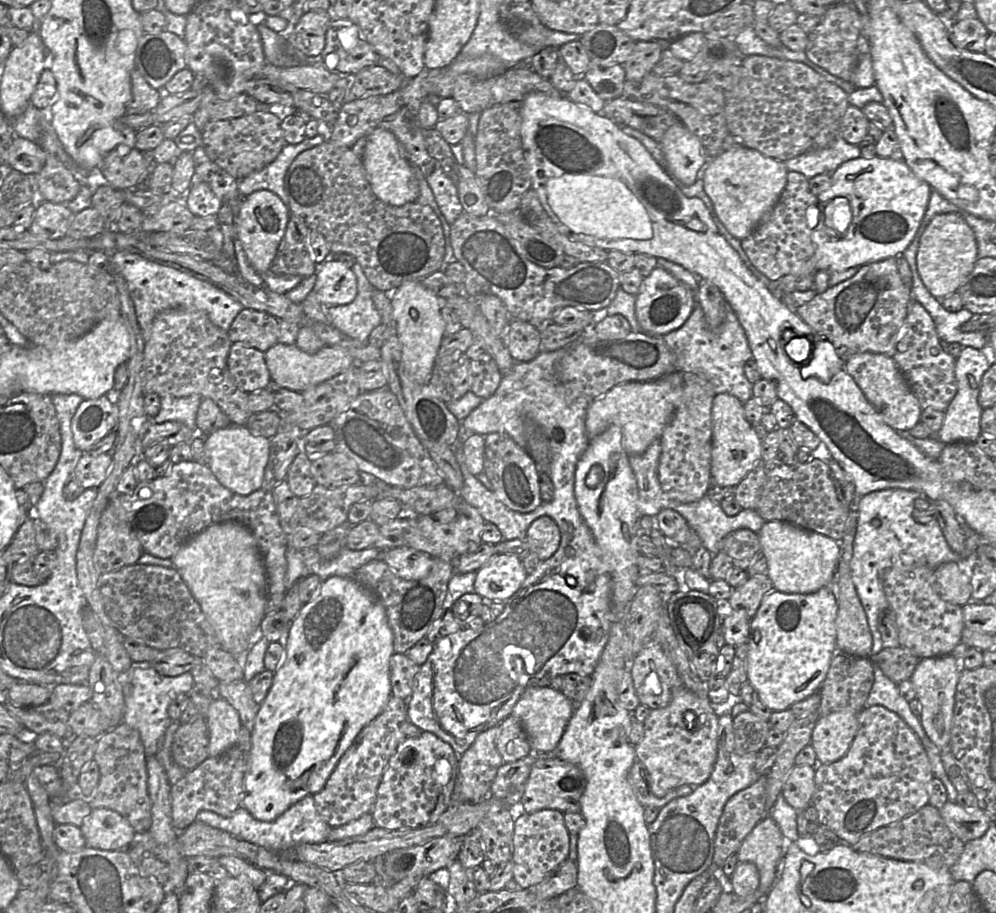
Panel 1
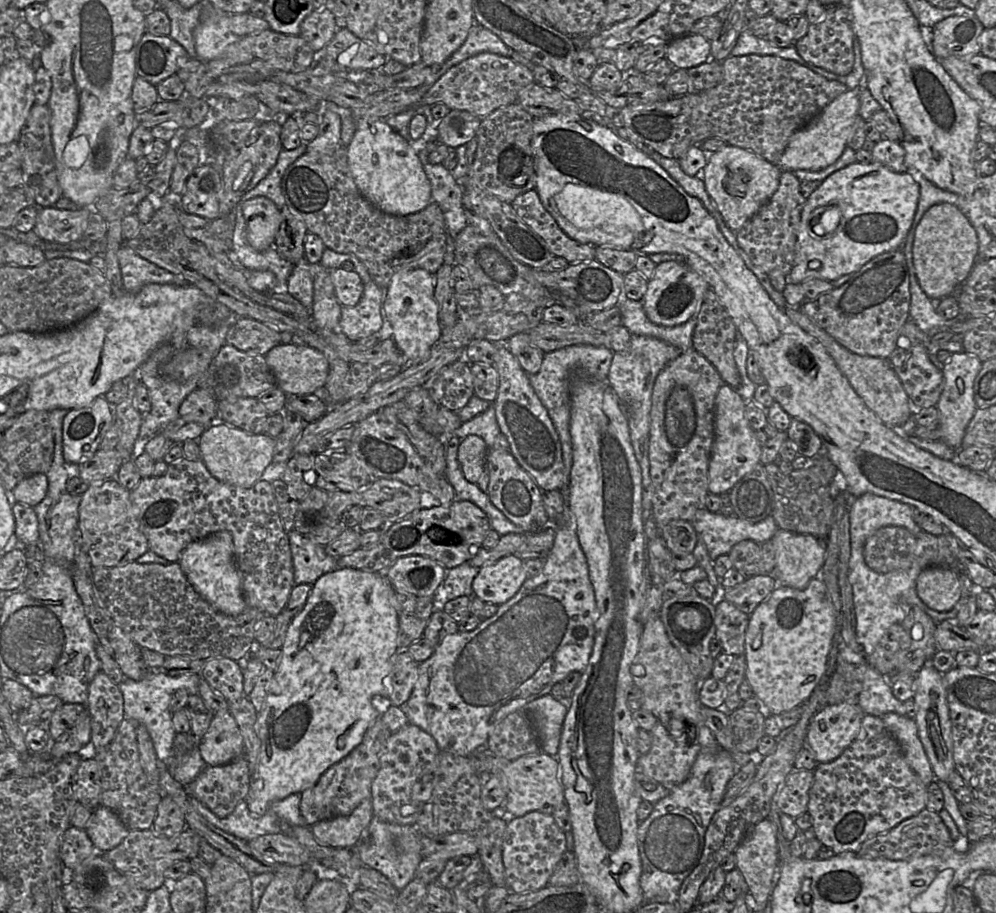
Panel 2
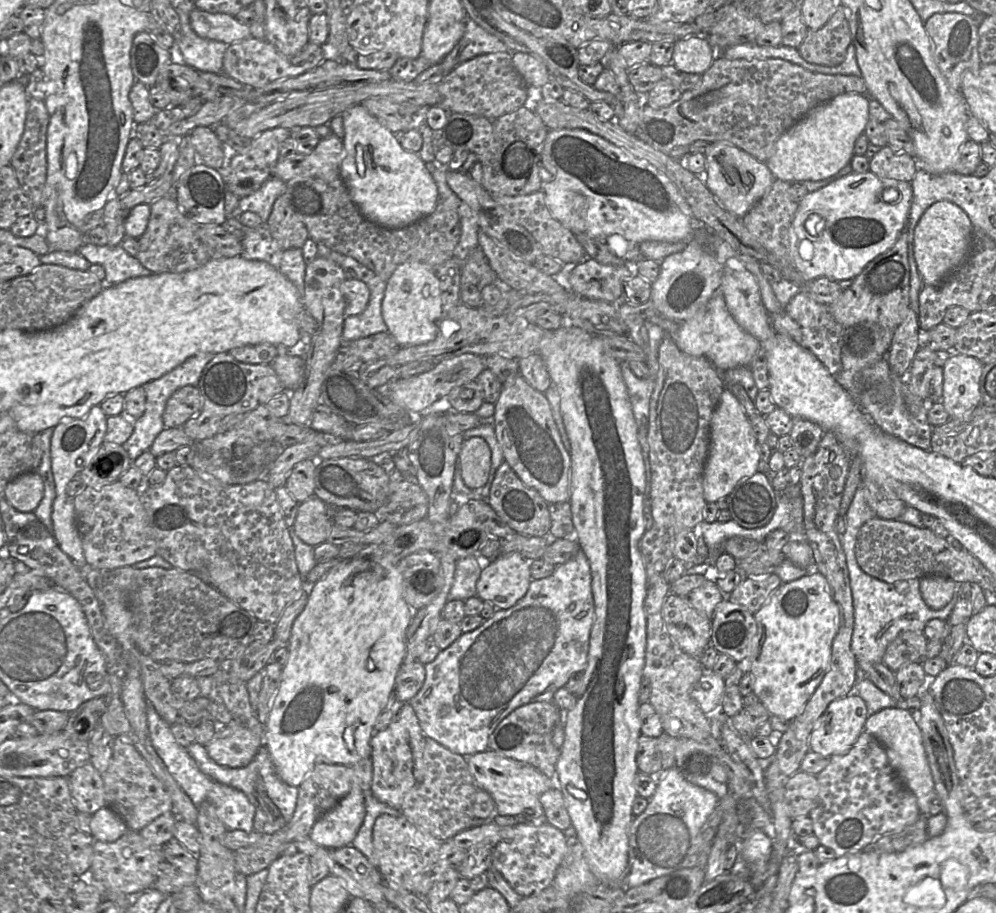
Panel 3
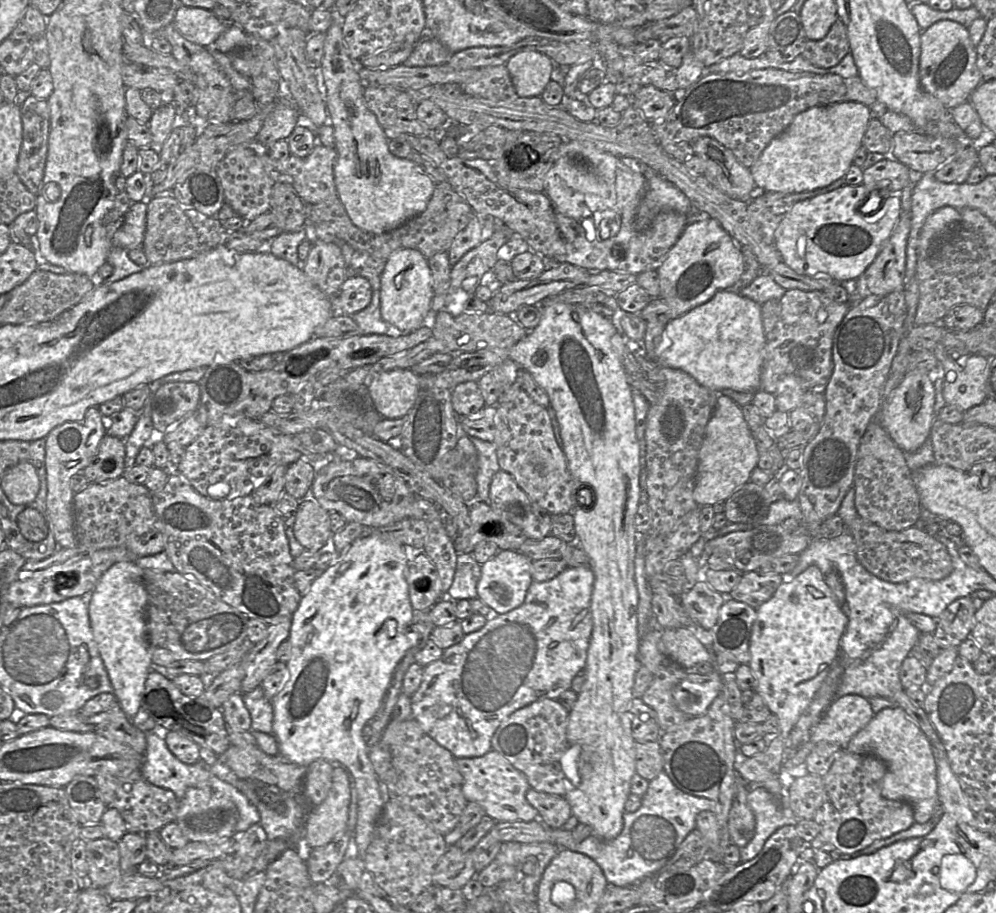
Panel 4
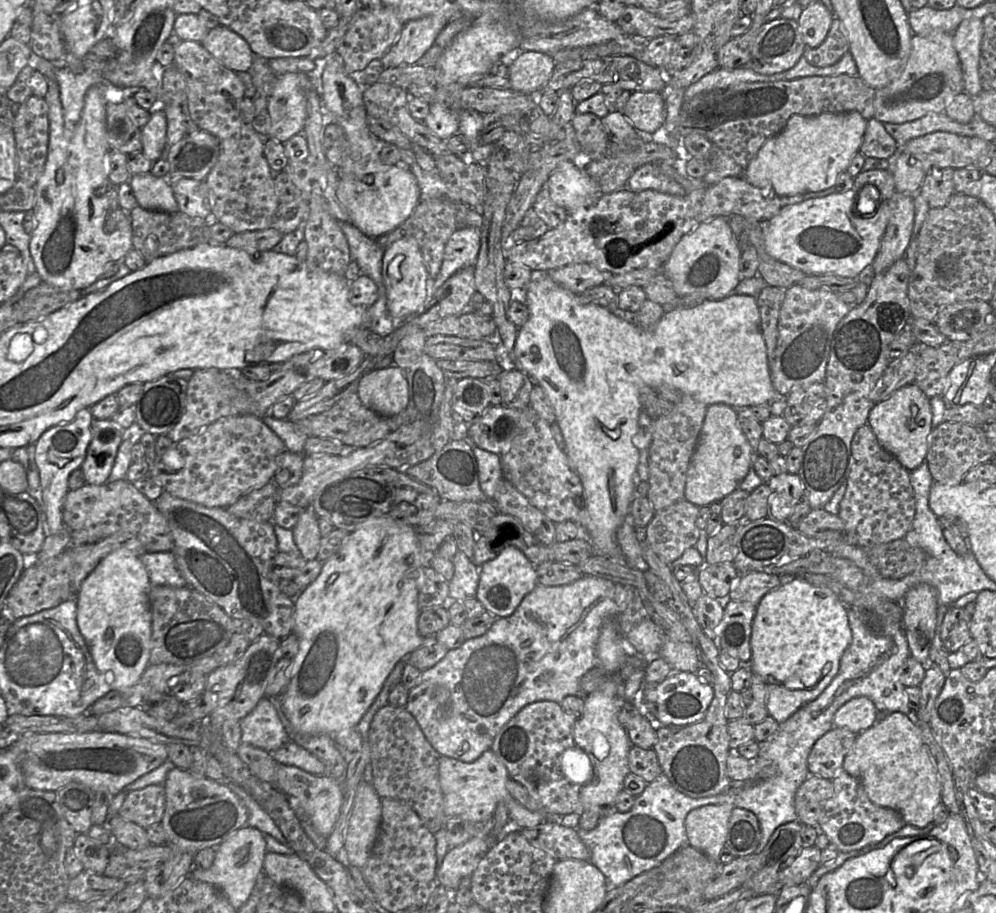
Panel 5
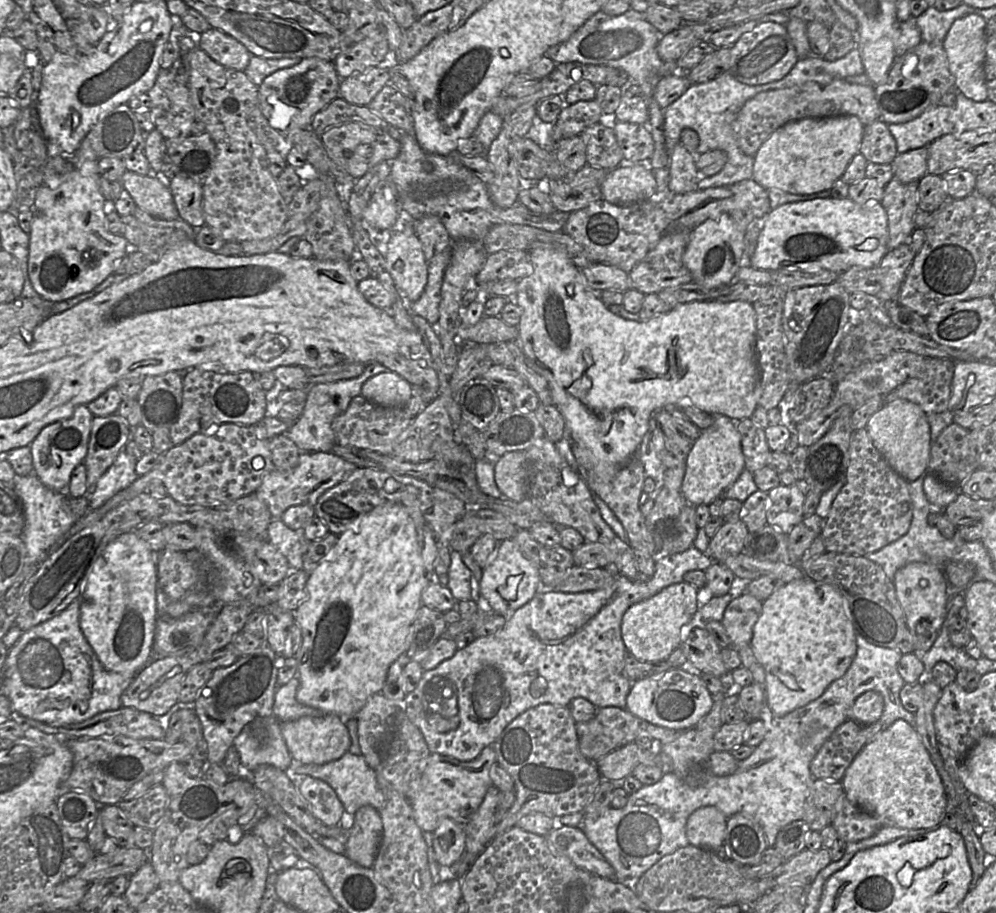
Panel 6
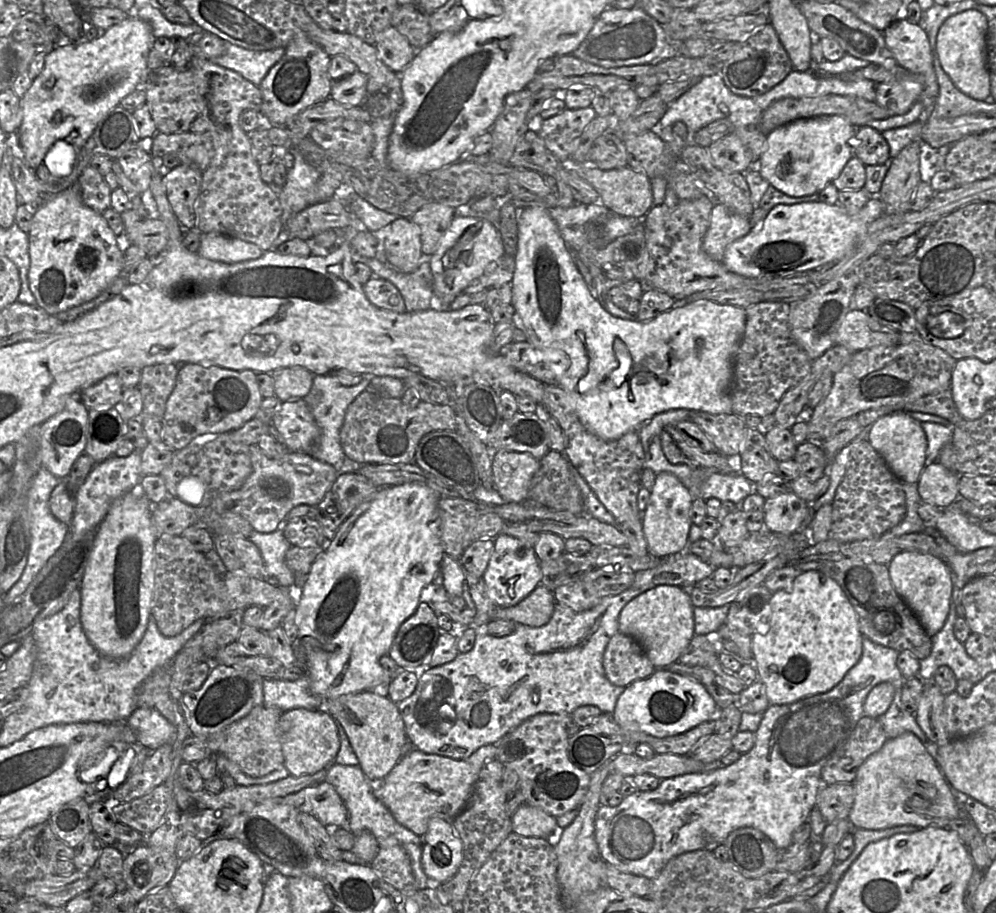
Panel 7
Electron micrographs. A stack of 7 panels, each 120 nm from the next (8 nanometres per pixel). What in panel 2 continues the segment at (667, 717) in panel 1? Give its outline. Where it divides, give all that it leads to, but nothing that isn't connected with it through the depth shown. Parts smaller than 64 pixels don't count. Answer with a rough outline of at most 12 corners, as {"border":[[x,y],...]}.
{"border":[[658,720],[638,769],[662,785],[684,782],[702,746]]}

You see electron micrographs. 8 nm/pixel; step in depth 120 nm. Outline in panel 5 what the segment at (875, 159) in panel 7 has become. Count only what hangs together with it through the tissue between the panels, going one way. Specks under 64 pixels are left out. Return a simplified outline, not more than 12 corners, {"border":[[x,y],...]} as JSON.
{"border":[[867,122],[859,151],[893,160],[899,147],[884,124]]}

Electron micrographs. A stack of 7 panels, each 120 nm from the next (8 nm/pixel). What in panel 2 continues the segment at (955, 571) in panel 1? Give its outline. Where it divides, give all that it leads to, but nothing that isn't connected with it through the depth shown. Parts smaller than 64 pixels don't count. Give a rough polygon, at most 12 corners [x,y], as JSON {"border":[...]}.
{"border":[[946,566],[924,568],[917,595],[930,609],[960,605],[958,575]]}

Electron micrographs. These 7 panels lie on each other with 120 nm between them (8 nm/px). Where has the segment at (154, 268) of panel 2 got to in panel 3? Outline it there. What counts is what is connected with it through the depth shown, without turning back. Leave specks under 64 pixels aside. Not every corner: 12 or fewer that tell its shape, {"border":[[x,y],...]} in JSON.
{"border":[[84,243],[78,253],[115,285],[152,274],[121,245]]}

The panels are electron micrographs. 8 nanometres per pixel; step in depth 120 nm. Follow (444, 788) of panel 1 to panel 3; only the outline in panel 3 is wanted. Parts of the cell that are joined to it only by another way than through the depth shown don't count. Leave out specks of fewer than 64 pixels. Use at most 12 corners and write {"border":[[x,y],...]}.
{"border":[[409,703],[371,738],[371,793],[400,809],[426,735]]}

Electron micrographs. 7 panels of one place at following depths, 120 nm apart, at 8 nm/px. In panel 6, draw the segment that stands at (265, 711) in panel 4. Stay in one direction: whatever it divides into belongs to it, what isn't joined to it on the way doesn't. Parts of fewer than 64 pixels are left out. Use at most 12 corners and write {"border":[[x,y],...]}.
{"border":[[274,716],[260,720],[265,741],[243,727],[232,744],[252,772],[268,764],[287,771],[293,759]]}

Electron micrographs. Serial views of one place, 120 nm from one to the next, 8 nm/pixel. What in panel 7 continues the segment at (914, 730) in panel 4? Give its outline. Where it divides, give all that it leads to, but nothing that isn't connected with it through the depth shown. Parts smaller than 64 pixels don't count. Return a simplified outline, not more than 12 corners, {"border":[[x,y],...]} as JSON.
{"border":[[912,732],[859,767],[853,829],[946,828],[952,787]]}

